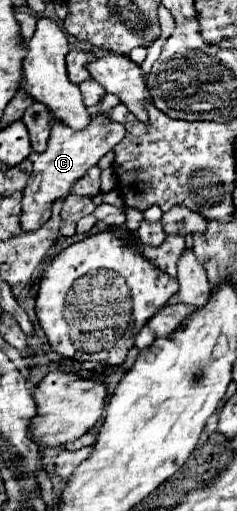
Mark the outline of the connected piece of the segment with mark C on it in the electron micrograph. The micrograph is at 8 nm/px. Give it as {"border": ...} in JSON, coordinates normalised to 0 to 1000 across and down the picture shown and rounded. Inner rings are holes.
{"border":[[[451,182],[418,204],[418,223],[392,227],[384,243],[350,258],[316,258],[308,250],[283,250],[274,243],[224,239],[198,294],[181,301],[139,297],[122,305],[122,313],[139,317],[139,337],[131,337],[114,364],[97,372],[97,415],[89,415],[89,450],[97,454],[165,450],[215,427],[224,395],[291,384],[308,372],[308,360],[333,348],[350,348],[376,329],[392,329],[451,297],[477,294],[477,286],[494,286],[519,274],[519,266],[527,266],[519,243],[460,239],[435,227],[443,215],[494,207],[506,200],[494,188]]]}

